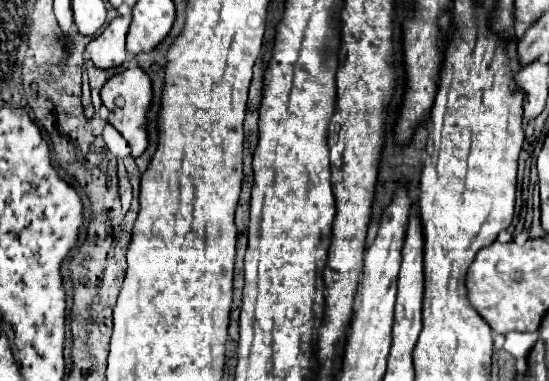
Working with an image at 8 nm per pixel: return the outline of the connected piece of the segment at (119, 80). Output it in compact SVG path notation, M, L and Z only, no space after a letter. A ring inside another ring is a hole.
M139 66L115 74L101 88L103 106L109 108L109 124L121 132L121 136L127 140L131 148L131 156L135 158L141 156L141 152L147 148L147 112L151 106L151 98L153 98L151 80Z

